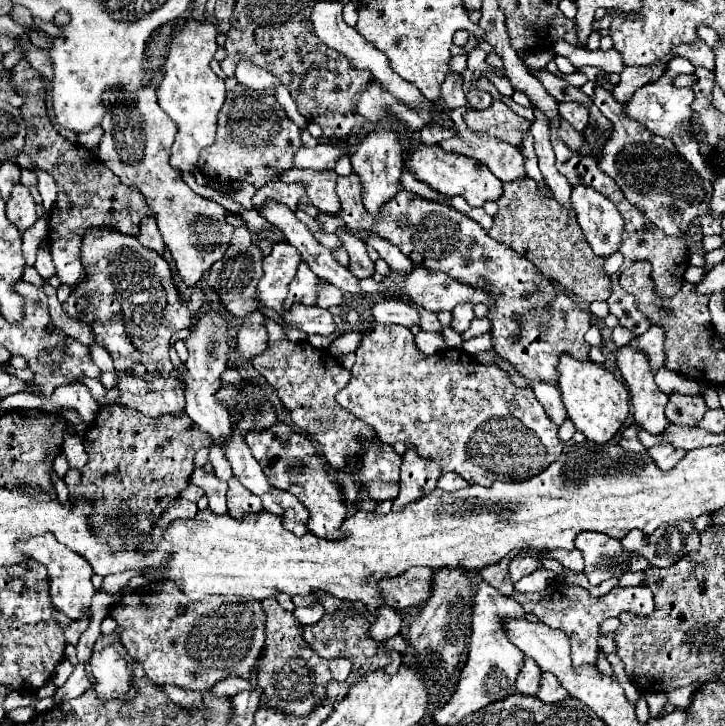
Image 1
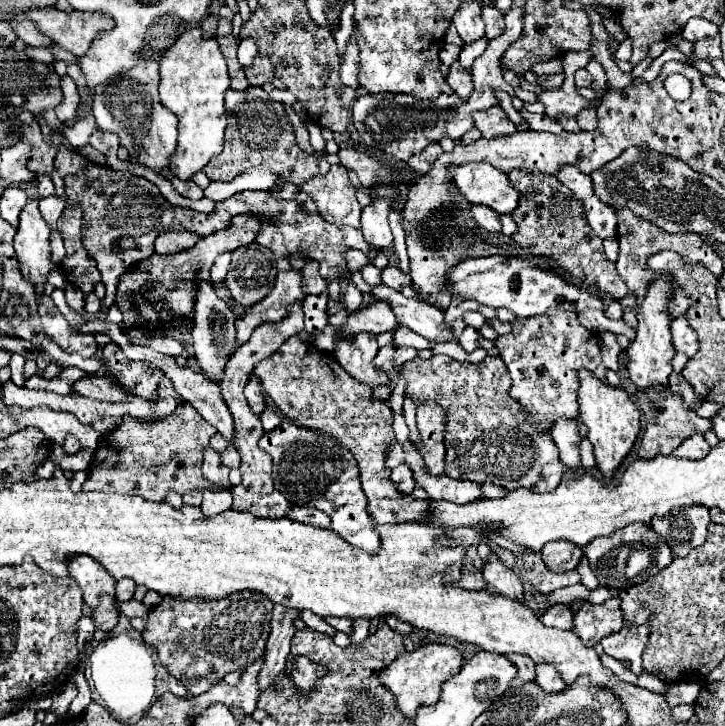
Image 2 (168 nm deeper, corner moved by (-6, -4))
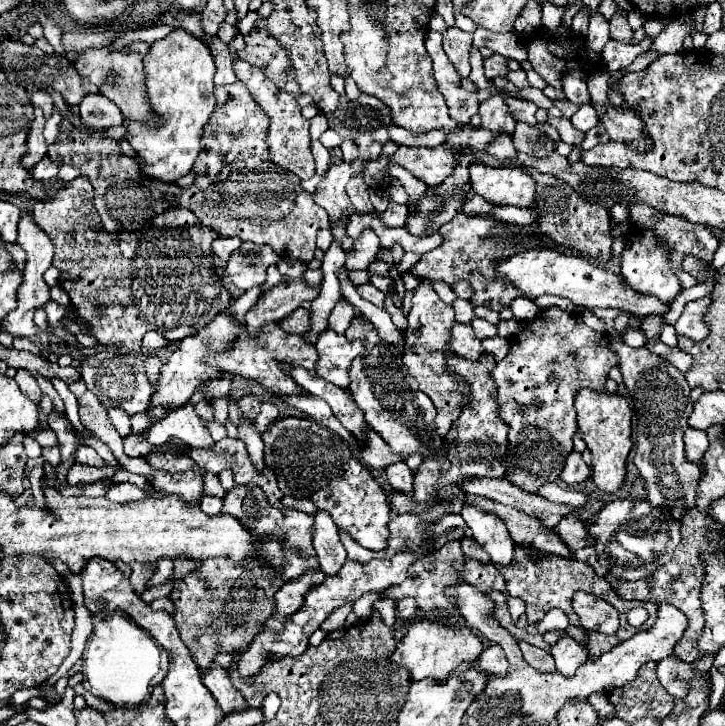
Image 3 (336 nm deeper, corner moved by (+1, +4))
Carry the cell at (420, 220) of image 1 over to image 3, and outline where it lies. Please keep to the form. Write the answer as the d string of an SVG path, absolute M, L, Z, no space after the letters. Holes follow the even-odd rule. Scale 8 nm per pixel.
M558 307L540 311L540 315L528 321L526 327L530 333L524 333L522 325L522 331L510 341L508 355L496 363L492 379L496 381L496 403L500 419L508 425L508 449L502 459L502 465L506 467L504 479L528 493L538 493L544 483L552 483L560 477L564 459L572 453L572 437L578 431L574 411L576 391L592 389L602 393L606 387L608 371L618 367L618 357L610 349L610 341L604 333L588 327L580 316L564 313Z

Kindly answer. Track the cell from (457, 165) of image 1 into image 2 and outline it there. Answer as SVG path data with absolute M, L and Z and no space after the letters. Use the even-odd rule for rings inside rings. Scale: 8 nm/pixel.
M489 163L453 165L453 187L469 203L485 205L497 213L513 213L519 201L519 193L509 187L507 173L491 167Z

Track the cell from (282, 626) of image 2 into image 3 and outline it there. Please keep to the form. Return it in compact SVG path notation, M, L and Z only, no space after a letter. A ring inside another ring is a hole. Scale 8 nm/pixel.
M314 571L314 573L304 573L302 577L298 577L296 581L286 583L278 593L276 593L276 615L292 615L296 611L300 611L300 607L304 605L304 595L320 585L324 581L324 573L322 571Z

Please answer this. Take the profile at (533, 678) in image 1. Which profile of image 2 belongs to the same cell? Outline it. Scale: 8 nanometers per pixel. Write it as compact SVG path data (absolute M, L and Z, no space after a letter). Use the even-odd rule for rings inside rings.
M509 655L509 659L517 665L517 677L513 679L513 687L523 687L535 681L535 661L527 655Z

